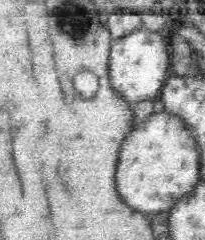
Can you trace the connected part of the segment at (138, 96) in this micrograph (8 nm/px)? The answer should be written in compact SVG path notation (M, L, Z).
M135 29L112 41L109 61L109 77L113 89L132 104L155 99L167 82L169 74L169 50L159 34Z

